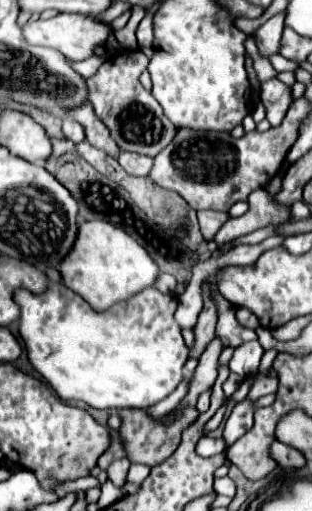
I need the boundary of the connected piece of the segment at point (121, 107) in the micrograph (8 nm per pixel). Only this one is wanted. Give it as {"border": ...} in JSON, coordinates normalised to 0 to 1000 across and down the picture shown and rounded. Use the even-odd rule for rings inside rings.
{"border":[[[397,100],[346,112],[308,147],[295,147],[282,162],[282,198],[295,202],[321,237],[353,252],[359,272],[391,295],[429,295],[474,307],[494,307],[519,295],[564,264],[558,241],[526,225],[506,198],[487,190],[474,174],[455,170],[449,147],[474,131],[474,112],[455,100]]]}

